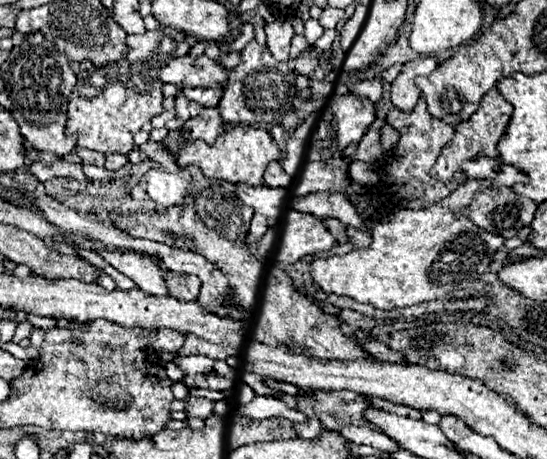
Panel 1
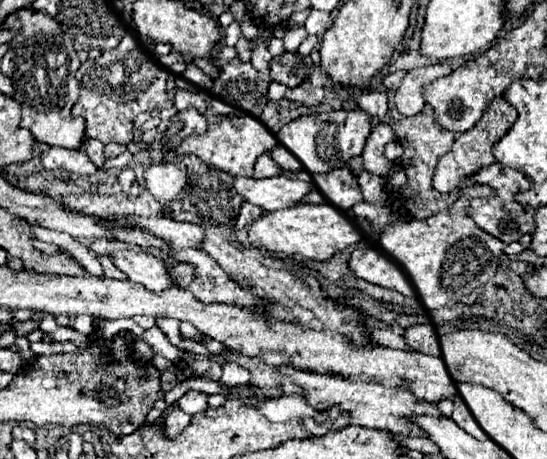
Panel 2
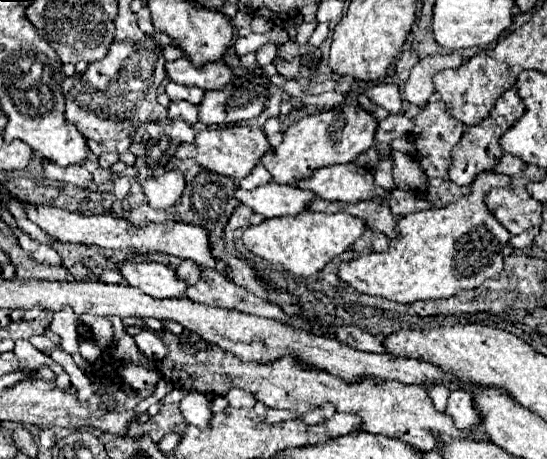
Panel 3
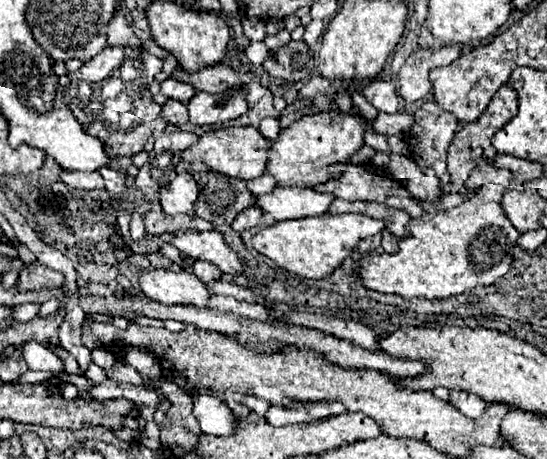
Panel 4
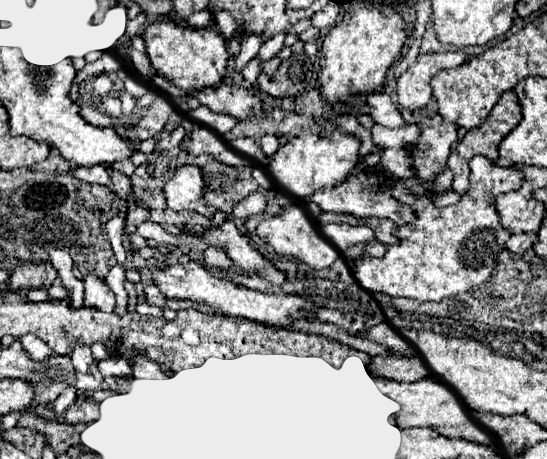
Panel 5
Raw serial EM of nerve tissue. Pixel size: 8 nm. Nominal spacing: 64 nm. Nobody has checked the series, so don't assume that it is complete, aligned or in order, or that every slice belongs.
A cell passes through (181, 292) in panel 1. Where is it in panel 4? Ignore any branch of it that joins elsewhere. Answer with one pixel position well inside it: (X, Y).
(205, 272)

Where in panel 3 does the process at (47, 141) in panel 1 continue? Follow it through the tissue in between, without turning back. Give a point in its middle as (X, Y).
(28, 74)

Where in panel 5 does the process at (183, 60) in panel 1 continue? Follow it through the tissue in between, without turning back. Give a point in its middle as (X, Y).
(229, 99)

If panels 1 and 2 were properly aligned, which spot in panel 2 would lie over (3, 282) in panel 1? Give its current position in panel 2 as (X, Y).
(0, 276)

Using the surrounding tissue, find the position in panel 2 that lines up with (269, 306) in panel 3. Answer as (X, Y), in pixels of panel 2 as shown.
(279, 297)

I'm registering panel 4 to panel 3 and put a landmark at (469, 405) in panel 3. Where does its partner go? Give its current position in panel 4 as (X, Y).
(476, 407)

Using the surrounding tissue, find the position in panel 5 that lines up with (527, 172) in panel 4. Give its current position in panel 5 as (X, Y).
(530, 178)

